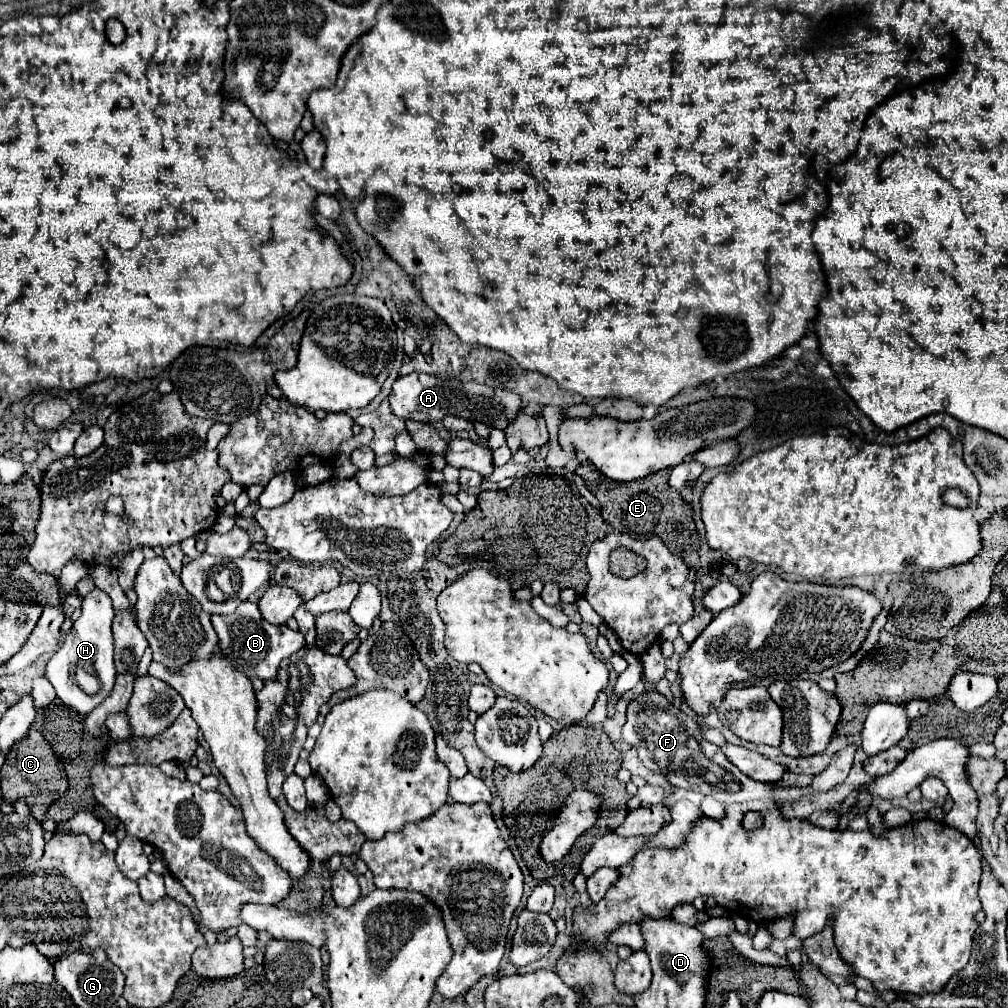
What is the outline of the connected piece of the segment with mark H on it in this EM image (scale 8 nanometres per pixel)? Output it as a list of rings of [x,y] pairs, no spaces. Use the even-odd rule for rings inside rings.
[[[91,590],[83,598],[83,612],[75,620],[73,628],[67,632],[63,646],[51,656],[51,660],[45,666],[45,676],[51,682],[51,686],[57,692],[57,698],[73,708],[77,714],[89,714],[93,708],[97,708],[113,690],[115,684],[115,666],[113,666],[113,632],[111,624],[115,618],[115,610],[111,606],[111,598],[103,590]],[[79,672],[89,674],[97,680],[97,692],[89,694],[79,684]]]

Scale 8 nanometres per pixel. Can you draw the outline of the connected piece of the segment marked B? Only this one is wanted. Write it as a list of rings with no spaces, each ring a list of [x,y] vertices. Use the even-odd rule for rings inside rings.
[[[245,600],[237,612],[235,618],[223,618],[223,616],[211,616],[213,628],[217,632],[219,638],[219,654],[227,660],[231,660],[231,664],[241,670],[245,676],[249,678],[259,678],[259,680],[271,680],[277,674],[279,662],[291,654],[295,654],[299,648],[305,646],[305,638],[303,634],[299,634],[297,630],[291,630],[289,626],[275,626],[271,622],[267,622],[261,612],[259,606],[255,602]],[[241,620],[239,628],[235,630],[233,622]],[[245,620],[247,622],[245,622]]]

